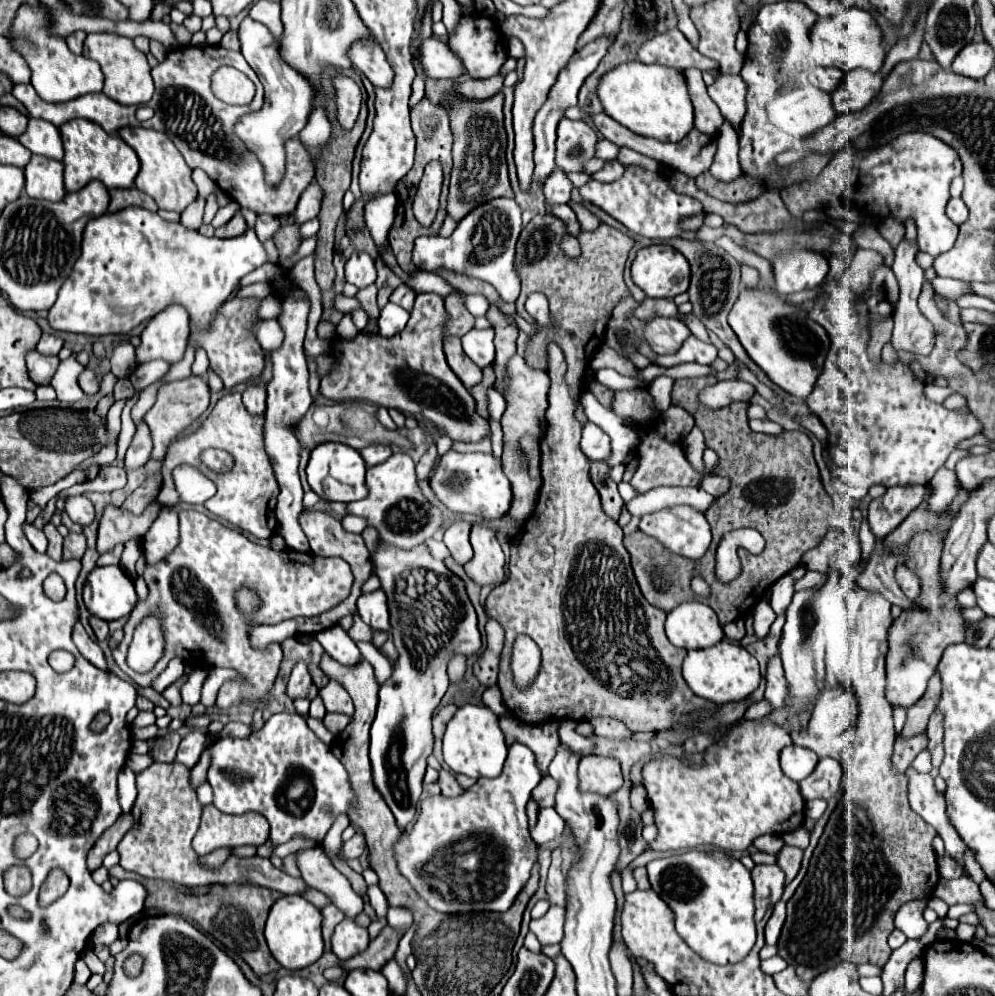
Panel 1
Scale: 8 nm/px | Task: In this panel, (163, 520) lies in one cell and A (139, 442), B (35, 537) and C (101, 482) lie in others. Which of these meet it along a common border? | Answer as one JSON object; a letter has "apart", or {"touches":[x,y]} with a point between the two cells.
{"A":"apart","B":"apart","C":"apart"}

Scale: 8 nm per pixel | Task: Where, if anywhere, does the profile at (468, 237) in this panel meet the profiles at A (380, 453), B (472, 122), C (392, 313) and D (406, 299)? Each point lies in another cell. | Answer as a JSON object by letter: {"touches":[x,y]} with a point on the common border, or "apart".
{"A":"apart","B":{"touches":[483,203]},"C":"apart","D":"apart"}

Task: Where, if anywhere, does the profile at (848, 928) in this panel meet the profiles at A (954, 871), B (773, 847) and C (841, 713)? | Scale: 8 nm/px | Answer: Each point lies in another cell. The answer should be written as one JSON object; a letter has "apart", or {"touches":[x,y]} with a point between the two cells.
{"A":{"touches":[937,867]},"B":"apart","C":{"touches":[855,702]}}

